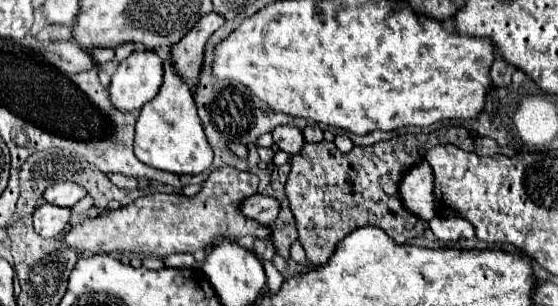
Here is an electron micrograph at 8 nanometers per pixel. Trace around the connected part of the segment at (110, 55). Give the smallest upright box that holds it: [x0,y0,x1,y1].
[88,48,114,66]

